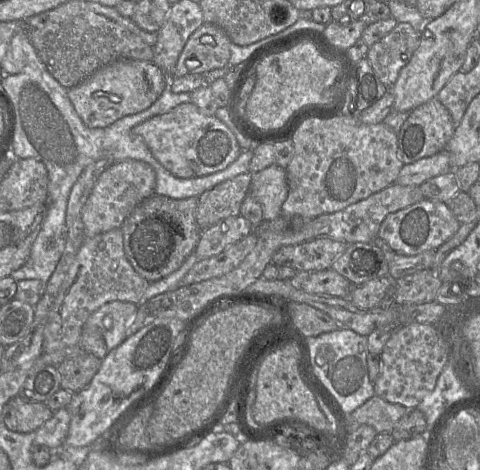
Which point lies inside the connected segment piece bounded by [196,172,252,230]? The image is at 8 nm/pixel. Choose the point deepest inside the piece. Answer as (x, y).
(224, 200)

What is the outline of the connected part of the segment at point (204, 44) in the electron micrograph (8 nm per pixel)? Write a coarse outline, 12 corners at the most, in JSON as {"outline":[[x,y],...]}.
{"outline":[[211,23],[187,40],[173,77],[226,66],[232,41]]}

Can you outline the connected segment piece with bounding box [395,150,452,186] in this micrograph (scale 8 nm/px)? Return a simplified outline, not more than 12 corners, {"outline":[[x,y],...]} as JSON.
{"outline":[[443,150],[404,164],[395,183],[420,186],[451,170]]}

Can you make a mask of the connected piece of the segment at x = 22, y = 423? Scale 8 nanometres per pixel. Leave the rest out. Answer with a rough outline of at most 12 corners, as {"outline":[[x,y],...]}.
{"outline":[[16,396],[2,422],[13,432],[34,432],[53,413],[43,402]]}

